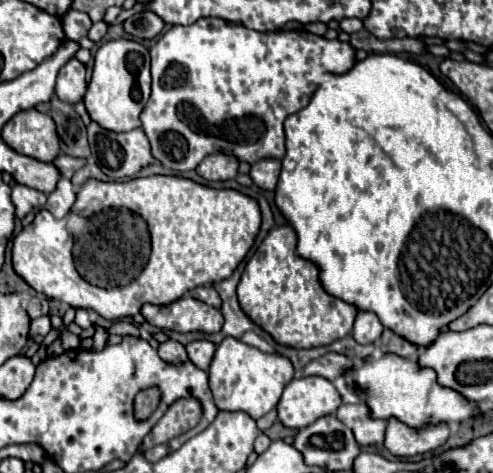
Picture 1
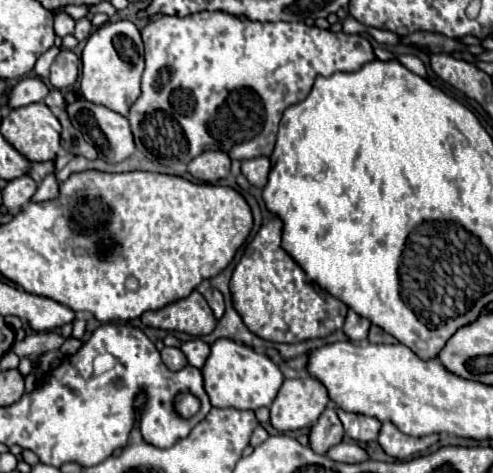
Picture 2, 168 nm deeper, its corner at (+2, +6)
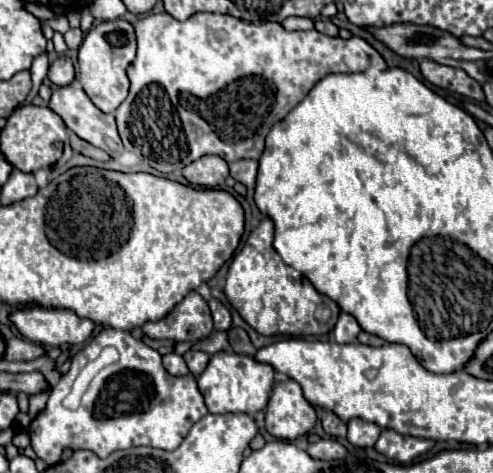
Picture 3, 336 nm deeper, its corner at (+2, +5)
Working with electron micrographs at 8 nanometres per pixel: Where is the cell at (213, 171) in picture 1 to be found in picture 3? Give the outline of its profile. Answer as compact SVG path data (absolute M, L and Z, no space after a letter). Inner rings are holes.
M202 156L184 168L184 178L194 186L218 188L228 178L228 164L220 156Z

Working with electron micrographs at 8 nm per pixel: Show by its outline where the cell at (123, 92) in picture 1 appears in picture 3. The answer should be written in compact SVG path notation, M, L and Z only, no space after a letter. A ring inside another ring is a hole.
M124 18L112 20L112 22L100 22L96 24L88 36L84 38L80 50L78 50L78 80L88 98L102 110L102 112L116 112L116 108L124 102L130 80L126 76L126 70L130 62L136 58L136 34L130 22Z

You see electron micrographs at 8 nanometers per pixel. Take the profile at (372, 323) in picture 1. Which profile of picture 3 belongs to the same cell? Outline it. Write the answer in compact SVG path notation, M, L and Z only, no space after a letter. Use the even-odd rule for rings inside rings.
M342 312L336 326L334 326L334 340L340 344L348 344L348 342L356 342L358 334L360 334L360 324L356 322L354 316Z

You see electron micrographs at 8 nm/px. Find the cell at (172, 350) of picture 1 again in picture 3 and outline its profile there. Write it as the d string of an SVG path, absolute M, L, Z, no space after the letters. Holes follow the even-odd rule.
M174 352L162 356L162 360L164 360L164 368L166 368L172 376L184 376L184 374L190 372L188 366L186 366L186 362L184 362L184 358L178 356L178 354L174 354Z

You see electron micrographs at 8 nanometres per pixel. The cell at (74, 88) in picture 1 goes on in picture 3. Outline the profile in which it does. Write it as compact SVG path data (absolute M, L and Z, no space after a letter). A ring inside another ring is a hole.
M58 56L48 70L48 80L54 86L68 86L74 82L74 66L72 60L66 56Z

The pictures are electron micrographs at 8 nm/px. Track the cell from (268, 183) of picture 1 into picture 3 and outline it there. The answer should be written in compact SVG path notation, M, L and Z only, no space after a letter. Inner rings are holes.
M238 160L230 164L230 176L238 182L242 182L248 190L256 186L258 176L258 160Z

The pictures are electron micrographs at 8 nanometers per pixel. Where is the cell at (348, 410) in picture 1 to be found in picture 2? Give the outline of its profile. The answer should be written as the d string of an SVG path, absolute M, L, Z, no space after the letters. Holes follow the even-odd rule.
M338 409L338 417L344 425L344 431L350 439L360 441L360 443L368 443L368 441L376 441L378 431L380 431L380 421L374 417L366 417L366 415L356 415L356 413L346 413L342 409Z

